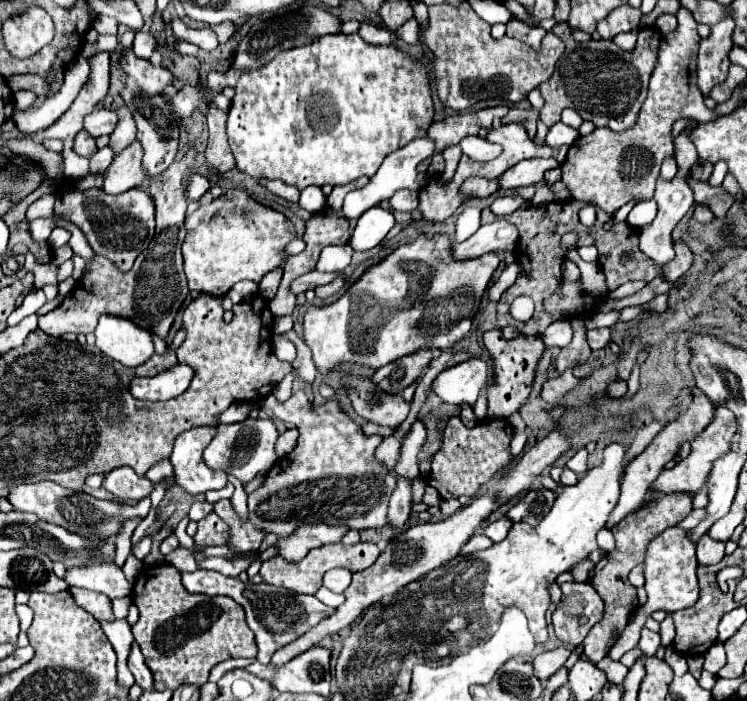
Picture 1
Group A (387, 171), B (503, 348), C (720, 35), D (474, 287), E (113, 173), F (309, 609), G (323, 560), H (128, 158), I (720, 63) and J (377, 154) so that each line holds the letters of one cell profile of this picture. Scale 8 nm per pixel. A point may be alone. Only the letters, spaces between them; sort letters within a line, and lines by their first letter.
A
B
C I
D
E H
F
G
J

